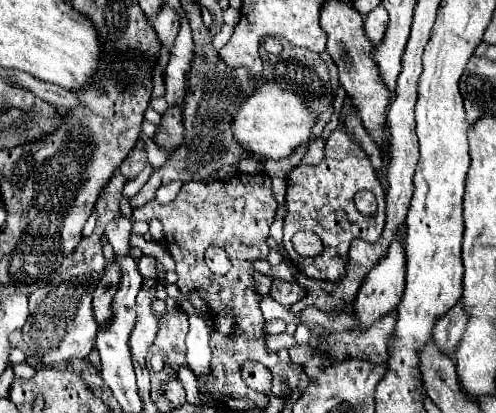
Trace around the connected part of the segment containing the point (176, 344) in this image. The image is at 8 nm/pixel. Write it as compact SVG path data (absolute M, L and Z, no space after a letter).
M181 306L167 312L159 322L159 332L155 344L167 354L167 364L171 372L177 372L179 366L185 366L185 336L189 332L187 314Z

